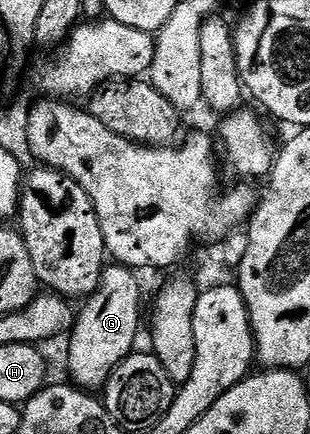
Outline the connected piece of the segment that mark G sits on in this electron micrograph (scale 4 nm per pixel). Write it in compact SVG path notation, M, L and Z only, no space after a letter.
M107 265L102 274L102 283L94 289L94 293L89 298L81 303L82 311L80 309L77 311L76 321L68 334L70 350L67 356L73 385L90 392L97 391L97 386L98 389L105 387L110 373L124 359L129 358L135 349L134 341L138 338L138 325L142 322L142 286L138 283L138 278L139 275L129 266Z

